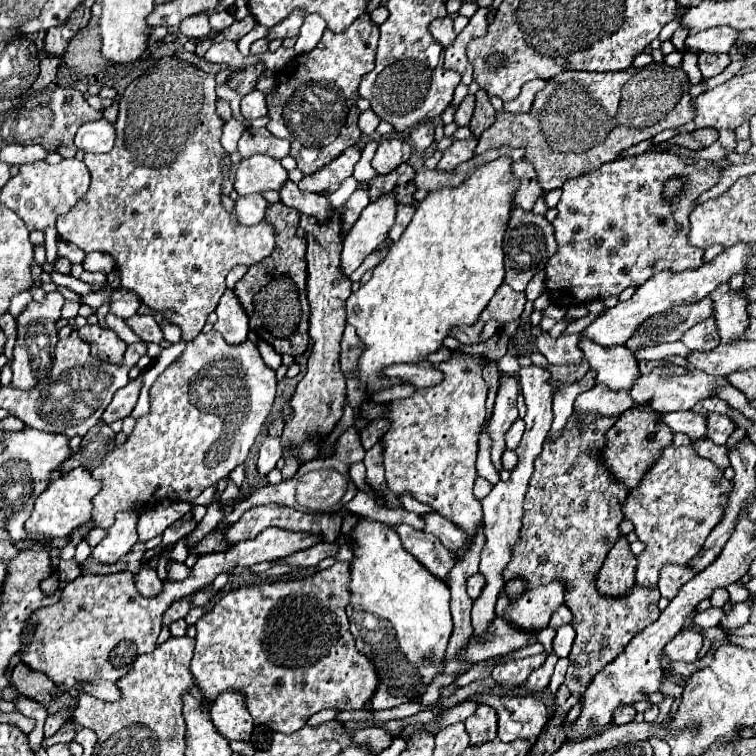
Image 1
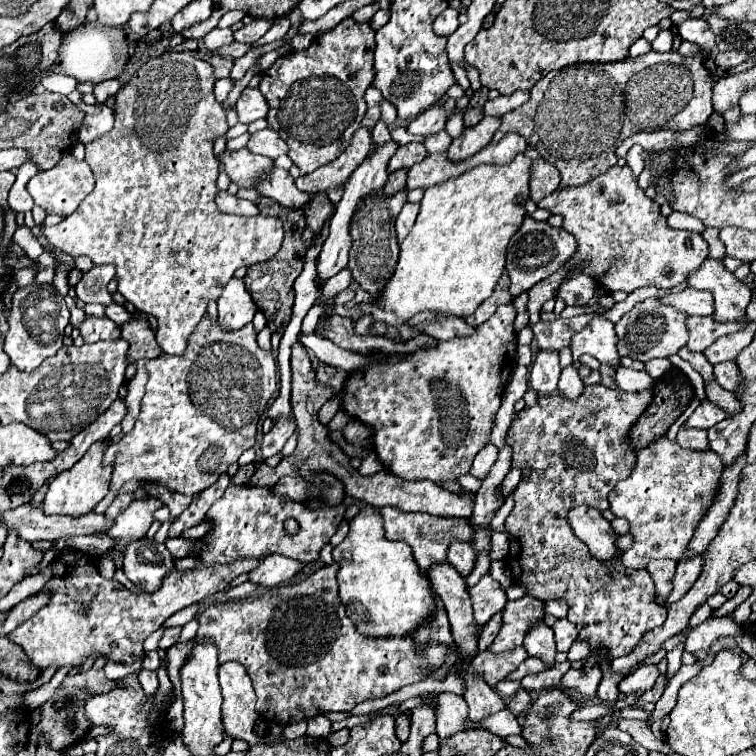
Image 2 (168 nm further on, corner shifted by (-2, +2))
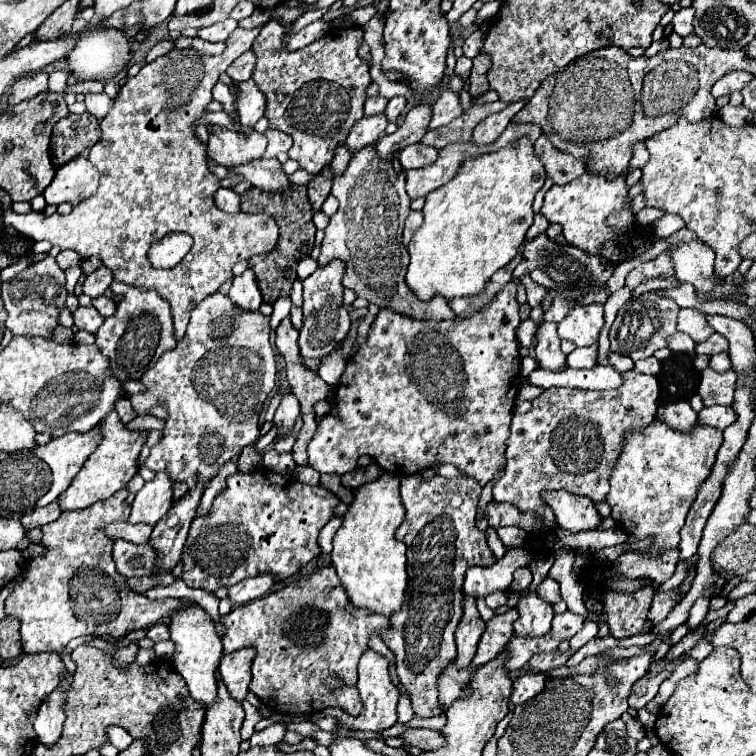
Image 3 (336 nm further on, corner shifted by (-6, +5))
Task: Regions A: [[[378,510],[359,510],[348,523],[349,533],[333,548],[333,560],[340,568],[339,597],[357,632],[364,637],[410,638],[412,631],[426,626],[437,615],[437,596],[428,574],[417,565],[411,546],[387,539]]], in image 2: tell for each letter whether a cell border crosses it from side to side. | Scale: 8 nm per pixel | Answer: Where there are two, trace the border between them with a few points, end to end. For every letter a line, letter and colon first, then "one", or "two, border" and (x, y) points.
A: one

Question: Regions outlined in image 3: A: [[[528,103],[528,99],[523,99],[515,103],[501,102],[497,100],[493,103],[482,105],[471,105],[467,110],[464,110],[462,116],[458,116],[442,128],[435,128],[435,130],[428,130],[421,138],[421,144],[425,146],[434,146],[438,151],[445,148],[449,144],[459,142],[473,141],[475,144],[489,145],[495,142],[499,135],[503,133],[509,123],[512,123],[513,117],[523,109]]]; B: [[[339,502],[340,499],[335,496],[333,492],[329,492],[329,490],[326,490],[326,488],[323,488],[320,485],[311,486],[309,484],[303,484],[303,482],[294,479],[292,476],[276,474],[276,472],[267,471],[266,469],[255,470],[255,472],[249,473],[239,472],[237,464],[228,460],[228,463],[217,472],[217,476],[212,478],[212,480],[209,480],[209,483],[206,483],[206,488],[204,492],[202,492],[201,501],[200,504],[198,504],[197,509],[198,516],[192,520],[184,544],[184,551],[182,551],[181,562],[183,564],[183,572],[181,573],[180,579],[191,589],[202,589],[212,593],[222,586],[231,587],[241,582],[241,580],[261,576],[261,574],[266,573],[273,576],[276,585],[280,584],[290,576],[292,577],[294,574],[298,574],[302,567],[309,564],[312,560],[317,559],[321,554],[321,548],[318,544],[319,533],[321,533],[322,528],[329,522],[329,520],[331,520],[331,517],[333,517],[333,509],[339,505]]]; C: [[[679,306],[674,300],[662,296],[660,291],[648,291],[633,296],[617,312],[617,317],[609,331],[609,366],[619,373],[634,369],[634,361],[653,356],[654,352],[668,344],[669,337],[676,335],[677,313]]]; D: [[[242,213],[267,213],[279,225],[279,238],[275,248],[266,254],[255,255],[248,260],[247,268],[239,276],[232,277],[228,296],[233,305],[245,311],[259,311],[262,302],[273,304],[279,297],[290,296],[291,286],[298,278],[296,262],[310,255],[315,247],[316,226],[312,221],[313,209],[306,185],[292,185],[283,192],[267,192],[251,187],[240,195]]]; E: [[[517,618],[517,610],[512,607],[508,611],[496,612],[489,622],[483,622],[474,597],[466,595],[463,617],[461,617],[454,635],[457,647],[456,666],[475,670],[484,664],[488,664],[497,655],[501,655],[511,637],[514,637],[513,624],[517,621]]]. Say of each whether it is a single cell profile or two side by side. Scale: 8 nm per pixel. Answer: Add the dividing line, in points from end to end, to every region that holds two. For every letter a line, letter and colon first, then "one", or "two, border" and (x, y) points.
A: two, border (508, 105), (485, 117), (472, 130), (472, 140)
B: two, border (238, 471), (235, 471), (227, 478), (224, 488), (212, 500), (209, 509), (198, 516)
C: two, border (611, 351), (620, 352), (634, 360)
D: two, border (250, 267), (257, 284), (264, 301)
E: two, border (486, 622), (477, 642), (471, 667)

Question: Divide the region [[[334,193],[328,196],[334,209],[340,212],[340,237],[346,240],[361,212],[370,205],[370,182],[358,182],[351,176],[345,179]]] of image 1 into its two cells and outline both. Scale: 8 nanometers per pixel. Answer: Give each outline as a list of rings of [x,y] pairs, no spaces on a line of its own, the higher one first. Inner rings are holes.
[[[351,176],[345,179],[345,181],[339,185],[340,187],[328,196],[332,207],[334,207],[334,209],[341,210],[349,197],[355,193],[357,185],[359,185],[359,182],[355,177]]]
[[[359,182],[355,193],[349,197],[340,212],[340,237],[346,240],[347,233],[354,228],[361,212],[370,205],[370,182]]]

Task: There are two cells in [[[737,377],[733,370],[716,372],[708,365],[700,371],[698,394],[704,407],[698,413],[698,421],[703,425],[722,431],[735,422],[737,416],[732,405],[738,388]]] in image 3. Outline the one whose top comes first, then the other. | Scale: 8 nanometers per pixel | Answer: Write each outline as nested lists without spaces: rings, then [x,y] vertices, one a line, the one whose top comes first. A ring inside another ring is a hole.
[[[707,365],[700,371],[698,394],[704,407],[715,405],[730,406],[734,403],[735,391],[738,388],[737,373],[733,370],[716,372]]]
[[[715,405],[703,407],[698,413],[698,421],[719,431],[725,430],[727,426],[733,424],[736,418],[735,410],[730,406]]]

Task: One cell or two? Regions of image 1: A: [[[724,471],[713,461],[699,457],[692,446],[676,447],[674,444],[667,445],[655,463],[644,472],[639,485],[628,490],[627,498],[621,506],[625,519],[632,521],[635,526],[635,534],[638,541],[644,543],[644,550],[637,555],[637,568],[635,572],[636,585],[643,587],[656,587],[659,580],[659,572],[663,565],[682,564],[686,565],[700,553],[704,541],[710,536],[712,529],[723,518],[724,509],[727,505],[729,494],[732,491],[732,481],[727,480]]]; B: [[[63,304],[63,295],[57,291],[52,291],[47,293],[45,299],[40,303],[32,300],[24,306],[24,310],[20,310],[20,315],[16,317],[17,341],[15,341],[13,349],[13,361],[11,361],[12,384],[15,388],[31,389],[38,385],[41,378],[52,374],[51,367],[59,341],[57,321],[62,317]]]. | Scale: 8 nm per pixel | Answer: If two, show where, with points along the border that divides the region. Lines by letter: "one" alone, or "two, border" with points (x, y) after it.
A: one
B: one

